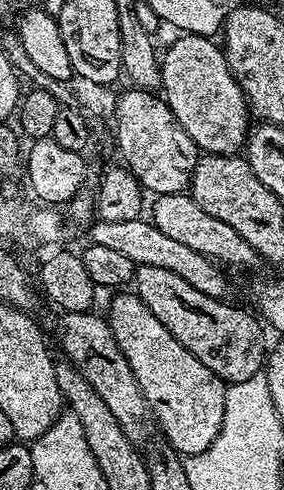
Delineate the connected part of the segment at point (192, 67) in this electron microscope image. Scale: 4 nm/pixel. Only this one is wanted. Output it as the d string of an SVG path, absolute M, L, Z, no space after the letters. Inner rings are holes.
M181 33L160 56L160 94L171 113L183 125L187 137L206 155L236 155L251 130L251 108L241 86L229 72L225 52L207 35Z

